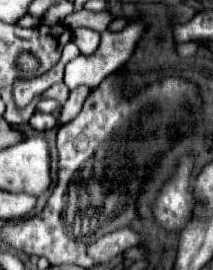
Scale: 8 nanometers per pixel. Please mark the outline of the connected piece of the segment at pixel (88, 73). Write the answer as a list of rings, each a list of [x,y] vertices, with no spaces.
[[[127,25],[119,33],[105,31],[101,35],[101,45],[95,51],[95,55],[75,59],[66,65],[63,81],[69,90],[80,85],[99,87],[99,83],[107,75],[111,75],[115,69],[119,69],[131,59],[143,31],[145,25]]]

